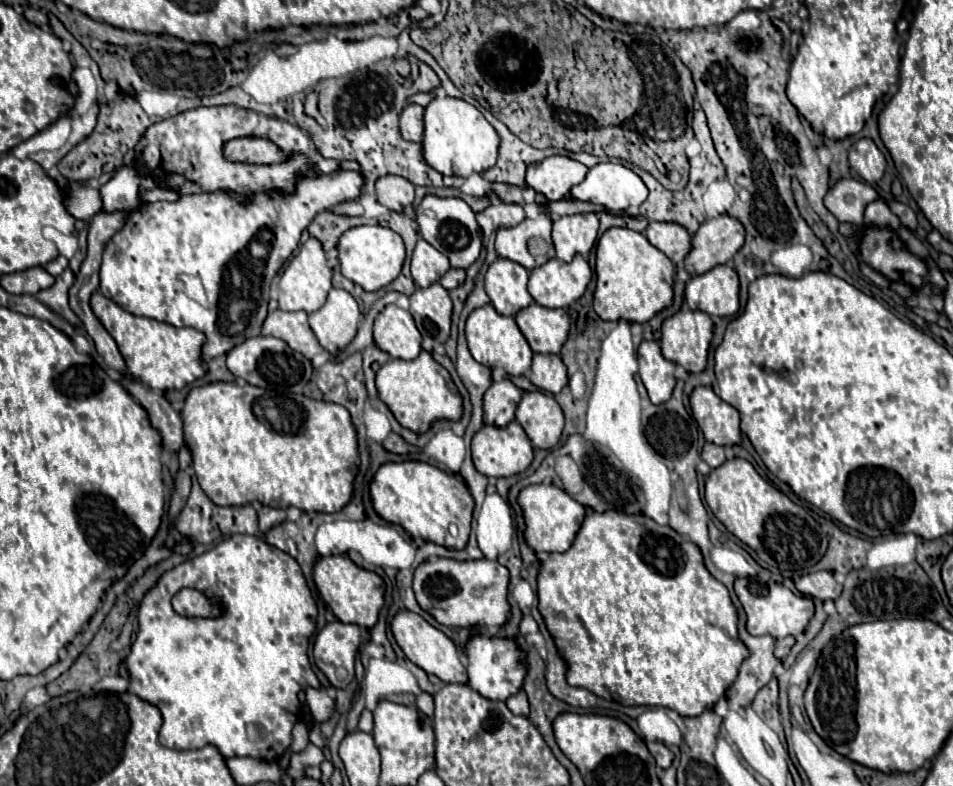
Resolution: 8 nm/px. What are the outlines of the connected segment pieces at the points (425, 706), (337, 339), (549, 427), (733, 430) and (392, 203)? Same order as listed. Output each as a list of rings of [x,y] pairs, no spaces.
[[[420,693],[418,697],[416,697],[416,707],[426,715],[426,717],[434,717],[434,699],[432,699],[432,695],[428,695],[428,693]]]
[[[330,289],[326,303],[308,317],[320,345],[328,353],[336,353],[354,339],[360,323],[360,309],[348,291]]]
[[[540,391],[524,393],[516,419],[536,449],[554,449],[562,437],[564,413],[554,397]]]
[[[696,387],[690,395],[690,407],[706,441],[724,447],[732,447],[742,441],[740,413],[722,401],[712,387]]]
[[[386,175],[376,181],[378,203],[390,211],[402,213],[414,201],[414,185],[398,175]]]

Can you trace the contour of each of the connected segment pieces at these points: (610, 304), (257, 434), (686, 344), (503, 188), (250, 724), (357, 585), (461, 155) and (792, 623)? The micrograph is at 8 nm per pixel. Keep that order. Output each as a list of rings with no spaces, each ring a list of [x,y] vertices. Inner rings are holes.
[[[608,229],[596,247],[596,293],[594,293],[594,311],[604,321],[628,321],[628,323],[646,323],[656,313],[672,305],[674,297],[674,273],[676,267],[672,261],[650,245],[650,241],[632,229]]]
[[[210,383],[194,387],[188,393],[180,415],[184,421],[184,441],[192,451],[192,469],[212,503],[220,503],[220,507],[240,507],[240,503],[258,501],[280,509],[294,505],[304,513],[336,513],[350,503],[354,469],[360,465],[360,453],[356,427],[346,407],[252,385]]]
[[[684,309],[662,325],[662,355],[682,365],[688,373],[702,373],[708,365],[708,349],[714,337],[710,315]]]
[[[500,183],[488,185],[488,187],[490,187],[490,191],[492,191],[494,195],[498,195],[500,199],[504,199],[504,201],[508,201],[508,203],[518,203],[518,191],[516,191],[514,187],[510,187],[510,185],[500,185]]]
[[[232,535],[224,541],[220,541],[214,549],[184,561],[182,565],[174,567],[172,571],[164,573],[162,579],[158,581],[158,585],[146,593],[146,597],[140,603],[140,631],[138,637],[132,645],[130,655],[126,657],[126,667],[130,671],[130,693],[138,695],[140,699],[156,705],[162,713],[162,729],[160,729],[160,741],[166,747],[172,749],[180,749],[180,751],[188,751],[188,749],[200,749],[204,745],[216,745],[220,749],[220,753],[230,759],[230,757],[252,757],[252,759],[262,759],[262,761],[276,761],[286,749],[290,749],[292,745],[292,727],[300,721],[302,717],[302,705],[298,699],[300,691],[306,691],[308,687],[320,687],[320,681],[316,677],[316,673],[312,671],[310,659],[308,659],[308,645],[310,645],[310,637],[316,631],[316,603],[312,599],[312,593],[306,585],[306,579],[302,575],[300,565],[296,563],[296,559],[292,559],[290,555],[286,555],[284,551],[268,545],[264,539],[256,537],[256,535]],[[182,587],[190,587],[196,589],[200,593],[204,593],[206,597],[220,599],[220,617],[182,617],[172,609],[172,595],[178,593]]]
[[[330,555],[330,557],[320,557],[316,561],[314,583],[316,583],[322,599],[328,603],[332,613],[342,623],[356,623],[366,629],[372,629],[376,625],[380,609],[384,605],[384,591],[386,591],[384,579],[380,575],[358,567],[344,555]]]
[[[436,95],[424,113],[424,137],[422,155],[428,167],[442,175],[468,177],[472,173],[482,173],[496,165],[500,149],[500,135],[484,119],[484,115],[464,99],[454,99],[446,95]]]
[[[738,577],[734,581],[734,591],[746,611],[746,617],[748,617],[746,629],[750,635],[772,635],[774,639],[782,639],[786,635],[796,637],[808,627],[810,619],[814,617],[814,603],[806,597],[794,595],[782,583],[768,585],[752,577]]]

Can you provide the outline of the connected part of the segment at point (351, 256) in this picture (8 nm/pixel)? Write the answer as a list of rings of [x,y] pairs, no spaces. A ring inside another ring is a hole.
[[[362,225],[348,229],[338,241],[338,259],[342,265],[342,275],[352,283],[360,285],[364,291],[378,291],[390,285],[402,271],[406,251],[404,241],[388,227]]]

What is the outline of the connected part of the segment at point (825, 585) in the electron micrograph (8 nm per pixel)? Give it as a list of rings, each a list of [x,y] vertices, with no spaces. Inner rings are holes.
[[[816,571],[816,573],[808,573],[804,575],[796,589],[806,595],[806,597],[816,597],[816,599],[838,599],[842,593],[842,585],[834,579],[834,575],[830,571]]]

